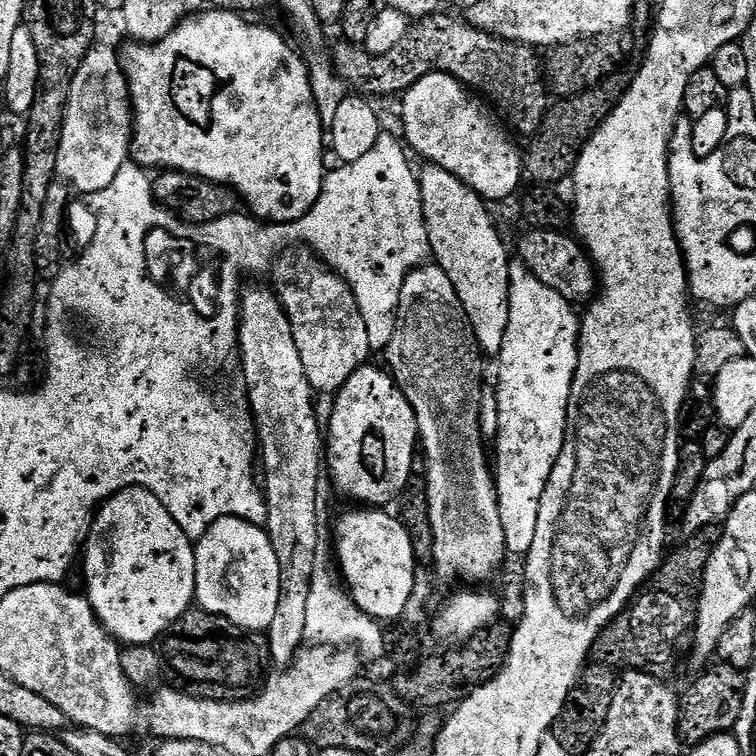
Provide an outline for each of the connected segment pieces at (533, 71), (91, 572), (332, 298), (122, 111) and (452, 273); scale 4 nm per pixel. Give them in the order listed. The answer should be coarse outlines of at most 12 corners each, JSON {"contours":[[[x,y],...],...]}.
{"contours":[[[440,15],[333,68],[368,98],[445,72],[524,138],[550,107],[537,49]],[[145,488],[99,505],[84,584],[124,646],[196,599],[194,541]],[[311,248],[272,261],[313,393],[374,352],[352,287]],[[93,43],[70,82],[57,177],[106,190],[129,163],[119,51]],[[450,170],[418,172],[434,264],[481,351],[510,322],[508,248]]]}

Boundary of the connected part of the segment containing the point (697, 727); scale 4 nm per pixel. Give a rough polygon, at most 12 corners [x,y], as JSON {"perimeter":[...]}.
{"perimeter":[[716,662],[679,697],[688,746],[735,729],[747,675]]}

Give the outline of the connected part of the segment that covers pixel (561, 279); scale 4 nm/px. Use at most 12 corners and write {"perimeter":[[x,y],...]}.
{"perimeter":[[532,228],[525,268],[569,302],[597,295],[598,273],[575,235]]}

